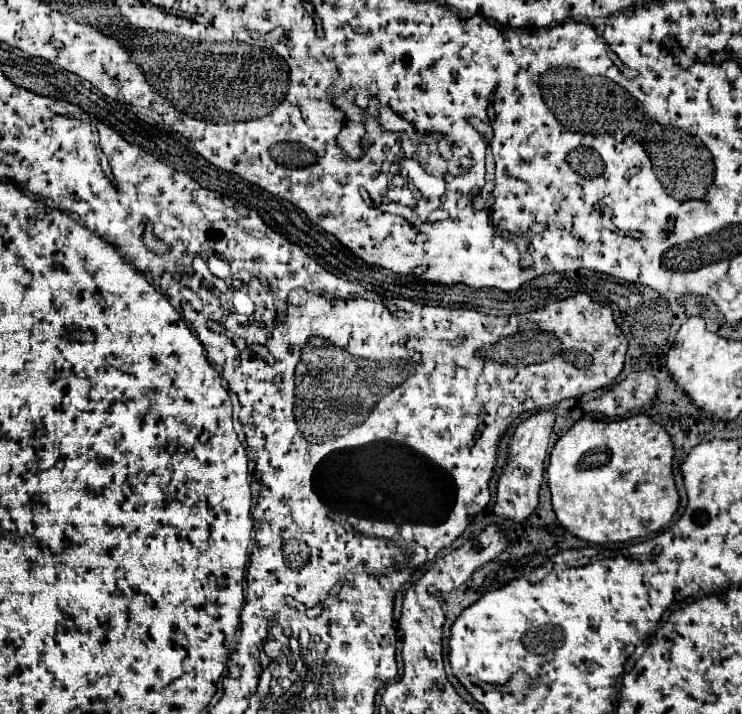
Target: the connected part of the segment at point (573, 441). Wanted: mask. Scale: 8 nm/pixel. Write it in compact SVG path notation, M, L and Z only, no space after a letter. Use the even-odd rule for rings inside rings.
M646 415L618 421L596 421L590 417L576 421L554 445L548 465L552 507L560 525L574 537L598 545L606 541L630 541L664 529L672 521L680 503L672 477L672 455L674 447L670 435Z

